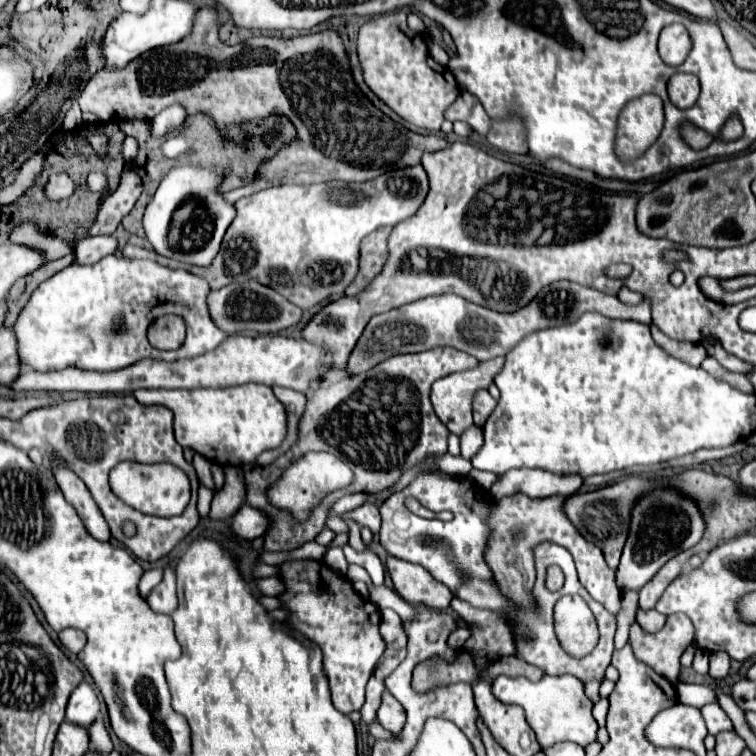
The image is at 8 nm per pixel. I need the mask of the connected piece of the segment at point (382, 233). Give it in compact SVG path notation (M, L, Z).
M383 226L377 232L371 232L369 236L365 236L365 240L361 242L361 268L357 272L357 280L353 280L349 284L349 288L345 290L347 296L359 294L381 272L381 268L387 260L389 232L391 232L391 228Z

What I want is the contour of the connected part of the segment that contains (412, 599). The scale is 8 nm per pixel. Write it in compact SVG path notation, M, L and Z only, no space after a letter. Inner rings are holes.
M389 556L387 570L391 574L395 592L399 592L399 596L409 604L423 604L427 608L445 610L453 600L449 588L445 588L445 584L441 584L439 580L433 580L433 576L429 576L429 570L417 564Z

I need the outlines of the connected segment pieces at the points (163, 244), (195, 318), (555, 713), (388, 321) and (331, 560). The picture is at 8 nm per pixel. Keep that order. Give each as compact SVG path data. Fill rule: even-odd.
M179 166L161 180L143 214L147 240L157 254L195 266L211 266L221 248L223 234L235 218L233 204L225 202L223 196L215 190L223 174L225 170L219 166Z
M111 254L97 264L71 264L39 284L13 324L21 368L47 372L75 366L107 372L131 366L141 358L179 360L205 354L227 338L209 318L207 294L209 286L203 278L161 266L155 260L129 260ZM169 312L185 318L187 338L181 348L161 352L149 346L145 334L149 322Z
M499 676L493 682L493 696L501 700L503 704L519 704L525 710L527 722L537 734L537 740L541 746L551 746L557 742L577 742L581 746L587 746L595 742L597 736L597 722L591 716L593 702L585 696L585 686L575 676L543 676L539 682L531 682L523 676L509 678Z
M553 282L545 286L529 306L525 306L523 310L515 314L499 314L489 308L477 306L461 296L441 294L441 296L429 296L409 306L401 306L397 310L389 310L385 314L373 316L347 360L347 374L355 376L355 374L371 370L385 358L391 358L397 354L431 350L435 346L451 346L479 360L491 360L495 356L505 356L525 336L543 328L571 324L585 312L599 312L607 318L637 320L643 324L651 324L651 306L647 300L639 306L629 306L629 304L623 304L617 296L609 296L599 290L575 284L575 282Z
M341 547L330 548L324 557L324 561L330 568L340 574L347 574L349 564L347 560L345 560L343 549Z

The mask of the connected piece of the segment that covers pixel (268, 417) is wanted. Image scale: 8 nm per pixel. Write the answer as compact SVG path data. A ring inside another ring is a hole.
M249 384L249 386L231 386L225 390L136 390L135 398L140 404L161 404L173 410L175 414L175 438L183 448L191 448L201 456L209 458L219 466L253 466L255 458L269 448L281 444L285 436L285 408L275 398L269 386Z

